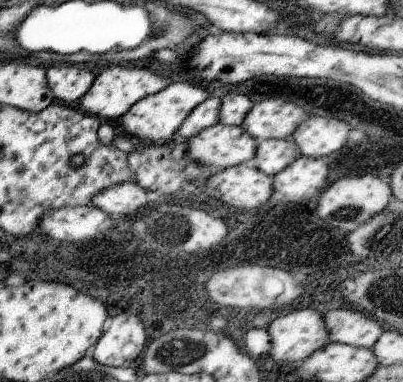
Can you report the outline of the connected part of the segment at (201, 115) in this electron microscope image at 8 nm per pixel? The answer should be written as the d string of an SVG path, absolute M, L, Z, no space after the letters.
M208 96L204 102L200 102L200 106L196 106L194 110L190 110L188 118L184 118L184 122L178 128L178 136L184 140L190 140L194 134L218 124L218 112L220 112L220 98L218 96Z

